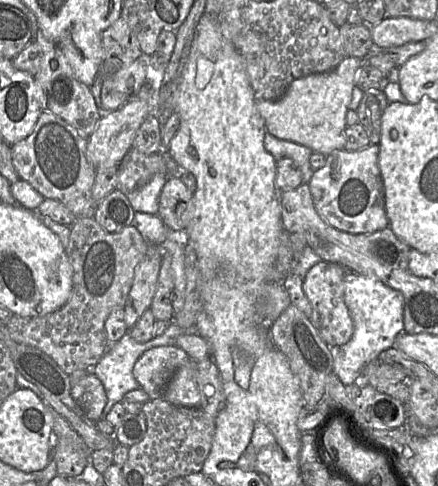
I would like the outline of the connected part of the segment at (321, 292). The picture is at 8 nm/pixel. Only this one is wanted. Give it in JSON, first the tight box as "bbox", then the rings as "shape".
{"bbox":[303,261,354,347],"shape":[[[321,261],[310,268],[303,278],[303,291],[313,308],[310,322],[316,328],[323,341],[330,347],[340,347],[352,337],[354,324],[344,301],[343,277],[347,271],[338,264]]]}

